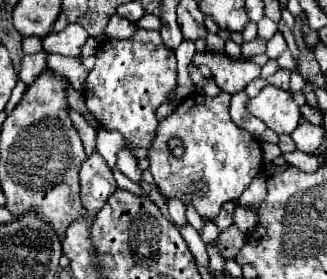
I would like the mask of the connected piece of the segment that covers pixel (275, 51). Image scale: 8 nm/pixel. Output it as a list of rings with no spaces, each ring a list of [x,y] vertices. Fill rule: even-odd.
[[[277,32],[277,34],[267,42],[267,52],[265,52],[265,54],[267,54],[269,58],[277,60],[285,50],[287,50],[287,42],[285,42],[283,34],[281,34],[281,32]]]

